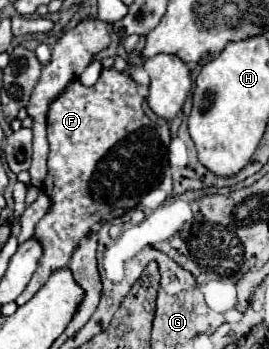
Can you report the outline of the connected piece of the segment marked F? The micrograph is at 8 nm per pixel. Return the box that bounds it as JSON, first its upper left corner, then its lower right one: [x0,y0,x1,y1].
[16,68,170,306]

